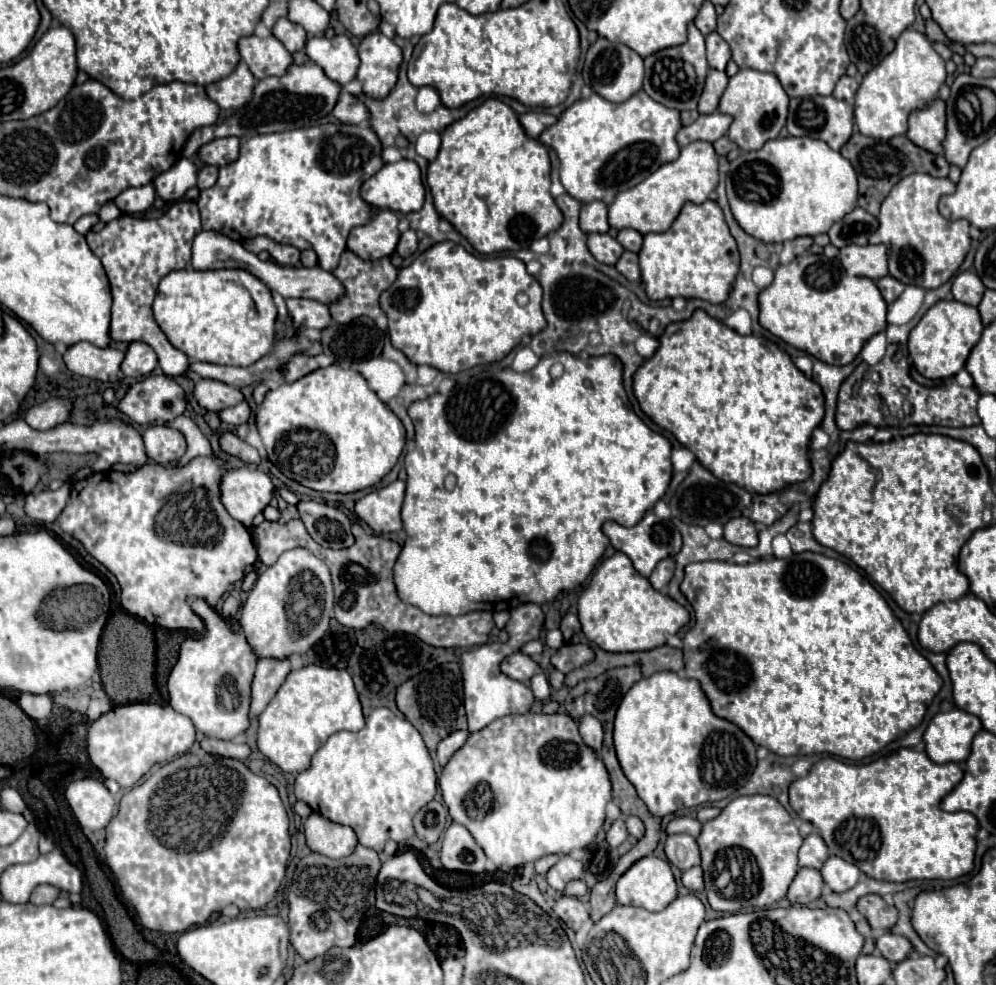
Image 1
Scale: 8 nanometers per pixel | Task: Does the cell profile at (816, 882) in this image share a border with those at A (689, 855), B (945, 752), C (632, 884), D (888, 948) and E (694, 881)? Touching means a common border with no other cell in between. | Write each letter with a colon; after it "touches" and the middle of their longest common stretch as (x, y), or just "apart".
A: apart
B: apart
C: apart
D: apart
E: apart

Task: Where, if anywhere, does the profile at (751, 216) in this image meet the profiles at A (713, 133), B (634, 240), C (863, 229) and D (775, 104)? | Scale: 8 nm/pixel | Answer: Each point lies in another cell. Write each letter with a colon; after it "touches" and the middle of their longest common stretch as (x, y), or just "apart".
A: apart
B: apart
C: touches (841, 219)
D: touches (761, 147)

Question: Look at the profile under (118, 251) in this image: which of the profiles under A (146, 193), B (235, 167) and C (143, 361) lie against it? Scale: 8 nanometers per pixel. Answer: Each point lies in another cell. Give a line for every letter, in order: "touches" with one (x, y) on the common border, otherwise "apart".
A: touches (131, 214)
B: touches (199, 214)
C: touches (148, 345)

